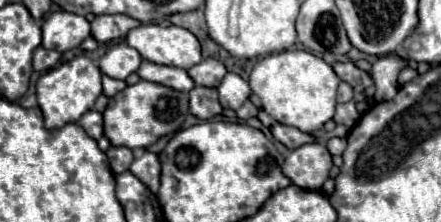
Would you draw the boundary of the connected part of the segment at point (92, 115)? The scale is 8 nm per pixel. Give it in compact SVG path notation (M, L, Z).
M87 111L81 119L79 119L79 125L87 131L87 135L91 135L93 139L99 139L103 137L103 117L99 111Z

